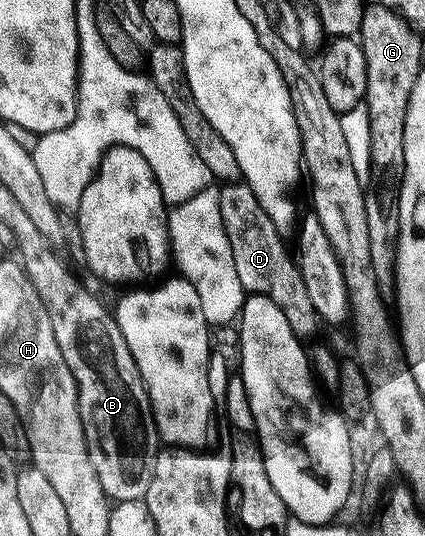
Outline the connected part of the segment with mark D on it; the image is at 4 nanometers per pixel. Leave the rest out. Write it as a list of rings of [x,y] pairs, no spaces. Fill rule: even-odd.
[[[239,181],[225,184],[219,190],[218,196],[220,197],[220,217],[224,221],[224,229],[228,233],[228,245],[232,249],[232,261],[236,261],[236,277],[240,277],[242,290],[251,295],[267,295],[272,301],[276,301],[276,305],[280,305],[288,325],[292,325],[292,333],[296,333],[298,338],[303,341],[309,341],[317,333],[318,327],[320,328],[318,314],[311,299],[308,298],[308,289],[304,285],[301,272],[298,271],[297,262],[291,257],[291,254],[289,257],[286,253],[280,232],[272,225],[268,213],[264,213],[260,201],[256,201],[256,193],[252,193],[252,189],[245,181]]]

